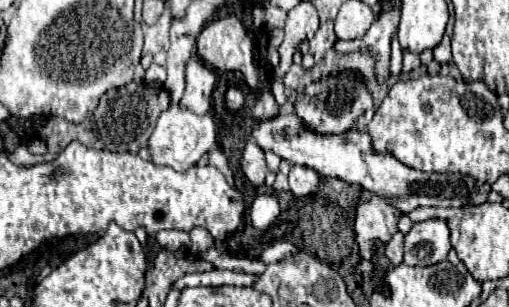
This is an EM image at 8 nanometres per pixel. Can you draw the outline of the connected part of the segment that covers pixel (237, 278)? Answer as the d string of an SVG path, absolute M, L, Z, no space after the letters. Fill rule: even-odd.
M212 269L208 273L194 273L180 277L172 289L184 287L220 287L220 285L252 285L260 279L260 275L242 273L242 271L228 271L228 269Z

